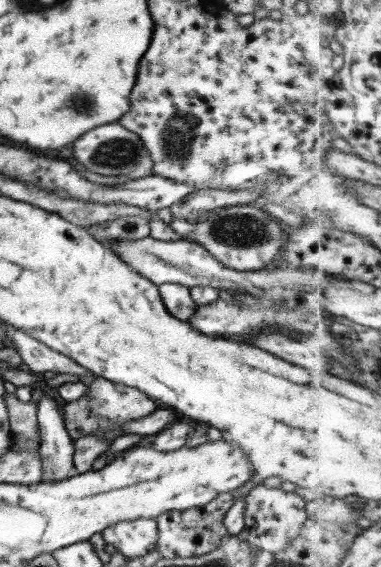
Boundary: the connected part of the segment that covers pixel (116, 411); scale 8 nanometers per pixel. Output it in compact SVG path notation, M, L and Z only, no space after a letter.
M96 377L83 397L63 403L63 421L66 433L74 441L94 433L99 439L113 444L122 435L122 425L132 419L141 419L157 411L161 405L143 394L139 389L123 386L107 379Z

